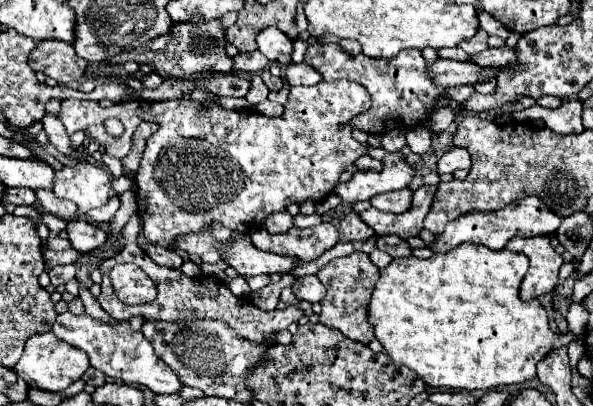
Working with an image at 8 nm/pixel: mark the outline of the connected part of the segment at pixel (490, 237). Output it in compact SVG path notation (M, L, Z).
M529 196L529 198L517 200L517 202L501 208L497 212L467 212L465 216L449 222L445 232L435 234L433 244L429 244L427 248L433 250L433 252L445 252L445 250L459 246L461 242L475 242L475 244L483 244L491 250L503 250L505 244L513 236L533 238L533 236L551 234L559 228L559 224L561 224L561 216L557 216L545 204L541 204L541 200L537 196Z

